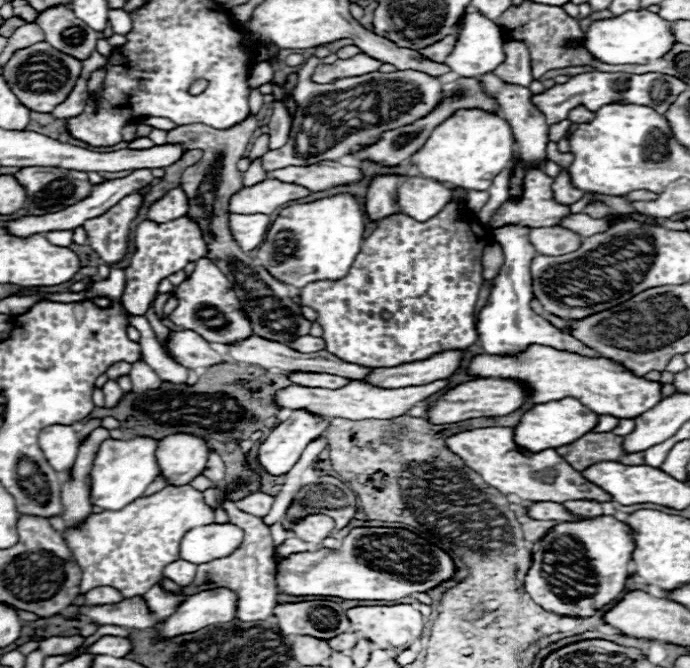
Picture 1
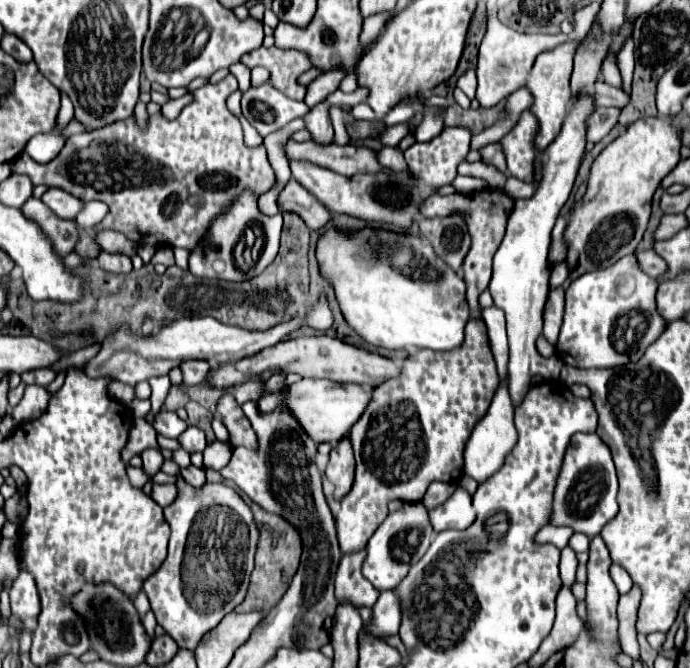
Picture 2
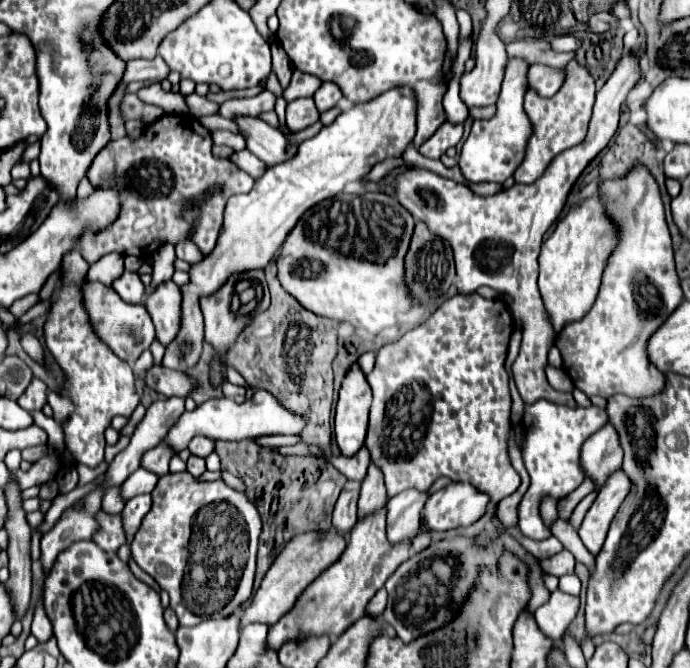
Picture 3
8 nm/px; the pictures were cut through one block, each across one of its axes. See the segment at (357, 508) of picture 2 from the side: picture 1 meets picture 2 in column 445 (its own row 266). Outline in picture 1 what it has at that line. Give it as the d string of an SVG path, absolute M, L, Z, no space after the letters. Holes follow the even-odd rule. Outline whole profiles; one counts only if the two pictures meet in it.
M452 188L452 200L450 206L444 208L440 214L436 214L436 218L430 218L428 222L416 222L412 218L408 218L406 214L398 212L386 220L382 220L382 224L376 226L376 230L364 240L364 246L360 248L360 254L356 256L356 262L352 264L352 270L338 282L312 282L306 288L302 288L300 296L302 296L302 304L310 306L318 312L318 324L324 328L324 338L326 338L326 350L336 354L338 358L346 360L346 362L354 362L354 364L362 364L362 366L372 366L372 368L392 368L404 362L414 362L414 360L422 360L428 358L436 352L442 350L452 350L452 348L468 348L478 340L476 328L474 328L474 304L478 300L478 292L482 288L482 250L484 246L490 242L490 238L486 238L486 228L472 218L470 214L462 214L458 212L458 202L466 200L468 202L468 190L462 188Z

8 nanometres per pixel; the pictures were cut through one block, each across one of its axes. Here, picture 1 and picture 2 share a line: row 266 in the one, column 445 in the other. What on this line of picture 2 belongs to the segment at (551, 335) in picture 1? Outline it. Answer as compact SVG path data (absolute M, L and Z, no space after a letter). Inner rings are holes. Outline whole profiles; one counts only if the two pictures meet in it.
M456 488L456 492L438 508L430 510L430 522L436 532L442 530L464 530L476 520L476 512L472 508L472 496L464 488Z

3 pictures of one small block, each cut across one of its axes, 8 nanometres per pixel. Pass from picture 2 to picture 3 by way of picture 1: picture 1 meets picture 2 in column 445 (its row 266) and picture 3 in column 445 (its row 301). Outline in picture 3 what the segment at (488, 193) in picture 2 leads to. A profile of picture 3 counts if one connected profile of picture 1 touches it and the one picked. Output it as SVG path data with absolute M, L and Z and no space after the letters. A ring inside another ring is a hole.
M624 54L608 82L596 92L596 104L584 142L560 152L560 156L552 160L544 176L530 186L514 184L512 188L500 190L498 194L478 196L468 186L422 168L410 168L402 174L396 174L392 180L398 202L416 220L422 220L432 234L442 236L452 244L456 262L456 288L460 294L472 294L480 286L490 286L512 296L509 311L515 320L522 322L524 332L520 354L512 364L512 374L524 402L548 398L556 400L558 404L576 404L570 392L554 390L544 374L544 368L548 364L548 350L554 344L556 332L552 328L550 318L544 316L548 312L544 308L544 300L536 284L538 256L544 234L560 216L572 184L578 180L582 170L596 158L596 154L612 140L620 120L620 106L638 82L638 78L638 56Z

